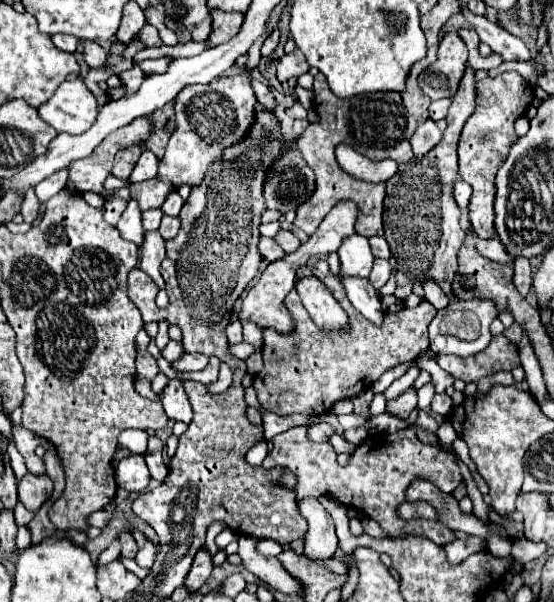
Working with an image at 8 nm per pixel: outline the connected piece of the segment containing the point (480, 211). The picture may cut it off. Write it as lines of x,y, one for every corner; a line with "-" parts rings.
504,72
496,78
484,78
476,84
476,110
468,118
460,144
458,144
458,158
460,158
460,178
472,186
472,198
468,204
468,218
472,230
484,238
494,238
494,194
496,194
496,172
508,156
510,144
518,138
514,132
516,118
524,116
528,106
534,100
534,88
518,72

